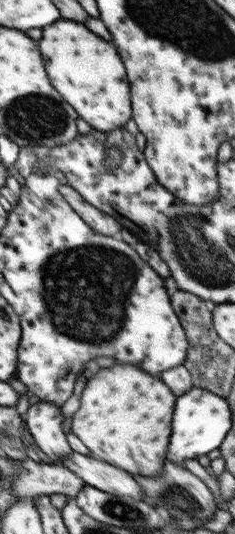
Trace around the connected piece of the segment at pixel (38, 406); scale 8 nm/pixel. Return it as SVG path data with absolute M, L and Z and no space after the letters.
M39 401L31 405L23 416L35 444L51 461L60 461L73 453L63 431L62 407L51 402Z

